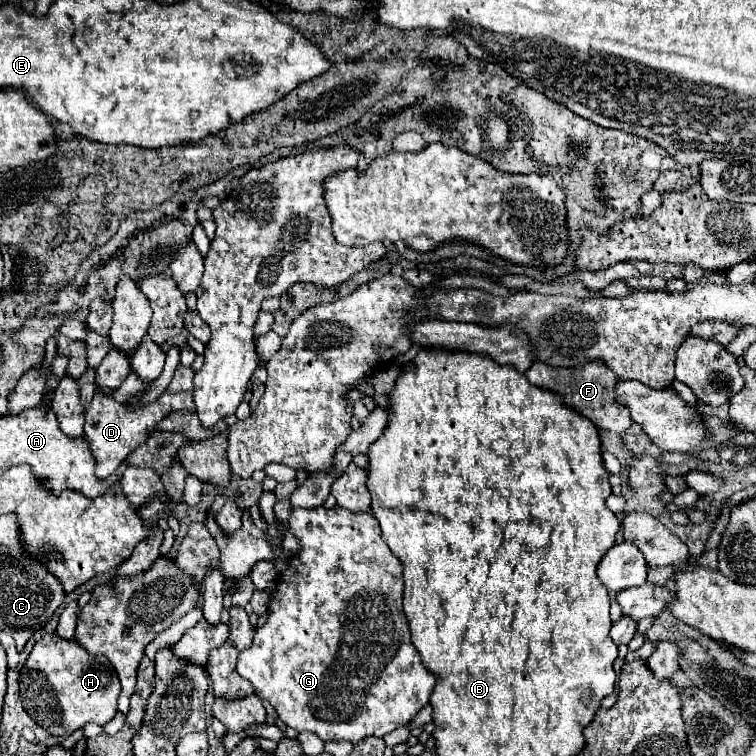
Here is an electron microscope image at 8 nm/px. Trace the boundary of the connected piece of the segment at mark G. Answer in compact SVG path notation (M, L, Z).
M318 506L312 510L294 508L290 514L290 532L300 540L302 550L290 558L288 570L278 578L276 592L272 594L270 604L268 604L268 620L264 626L256 628L252 646L246 648L244 652L240 652L236 672L254 686L254 694L258 698L268 700L274 706L274 710L278 712L278 718L282 722L286 722L290 728L294 728L298 732L312 732L324 742L348 740L348 742L356 744L364 736L384 736L384 734L396 730L398 726L410 722L416 716L416 712L428 704L432 688L436 684L436 678L430 670L426 670L422 666L422 660L410 642L410 630L408 630L408 622L406 622L406 616L402 610L402 590L404 590L402 564L392 554L388 544L382 540L378 520L372 514L356 514L356 512L350 512L340 506L334 506L330 510L324 506Z

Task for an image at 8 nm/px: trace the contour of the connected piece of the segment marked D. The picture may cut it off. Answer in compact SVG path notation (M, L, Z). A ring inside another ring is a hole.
M178 366L176 374L168 386L168 390L154 400L148 406L142 408L132 408L126 404L118 404L114 398L104 396L102 392L94 394L92 404L86 410L86 424L84 424L84 436L90 440L90 452L96 460L96 478L98 480L106 480L108 476L112 476L116 472L116 468L122 464L122 460L134 450L138 448L148 434L154 432L154 424L158 424L170 410L180 410L180 408L190 408L194 406L194 398L192 398L192 378L194 378L194 370L188 366Z

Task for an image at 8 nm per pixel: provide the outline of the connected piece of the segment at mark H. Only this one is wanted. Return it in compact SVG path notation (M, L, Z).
M44 634L20 670L20 698L38 726L54 736L68 736L86 722L104 726L116 714L120 680L106 656L88 654L78 642Z

